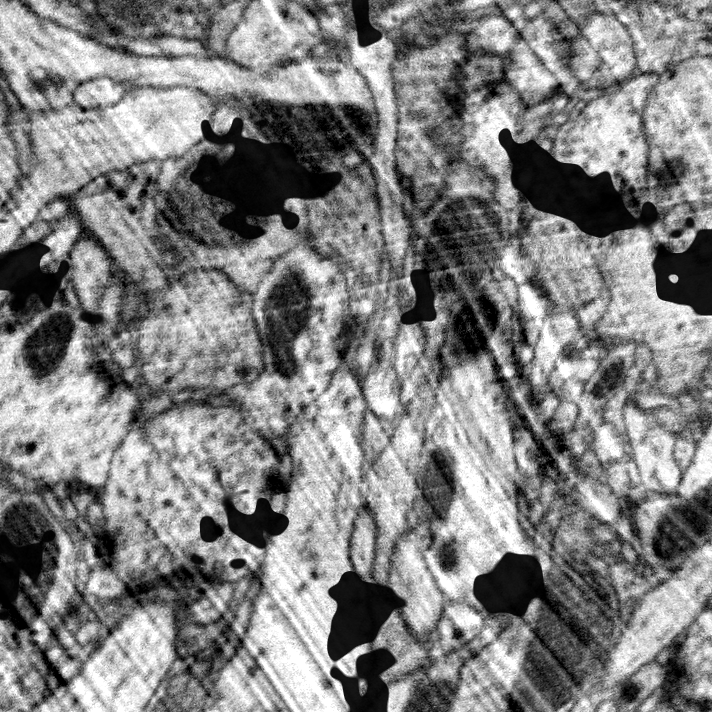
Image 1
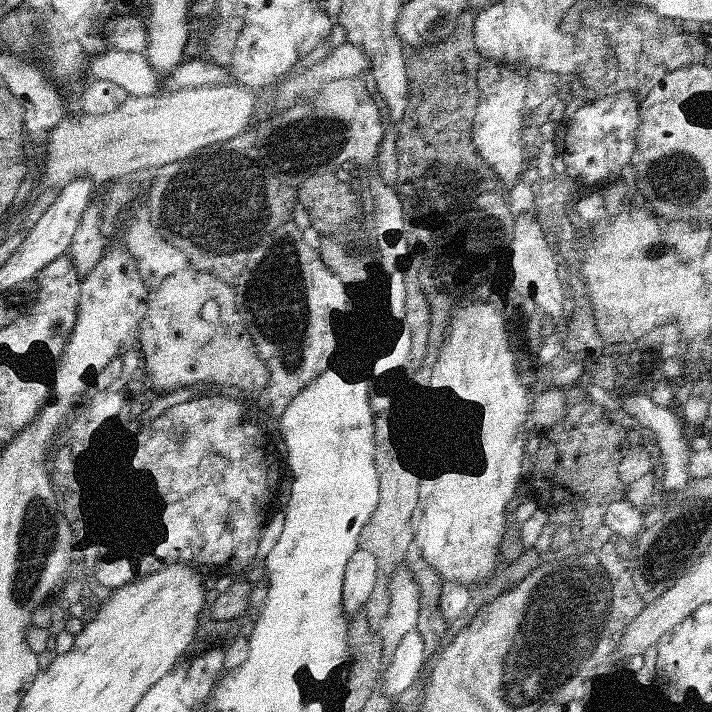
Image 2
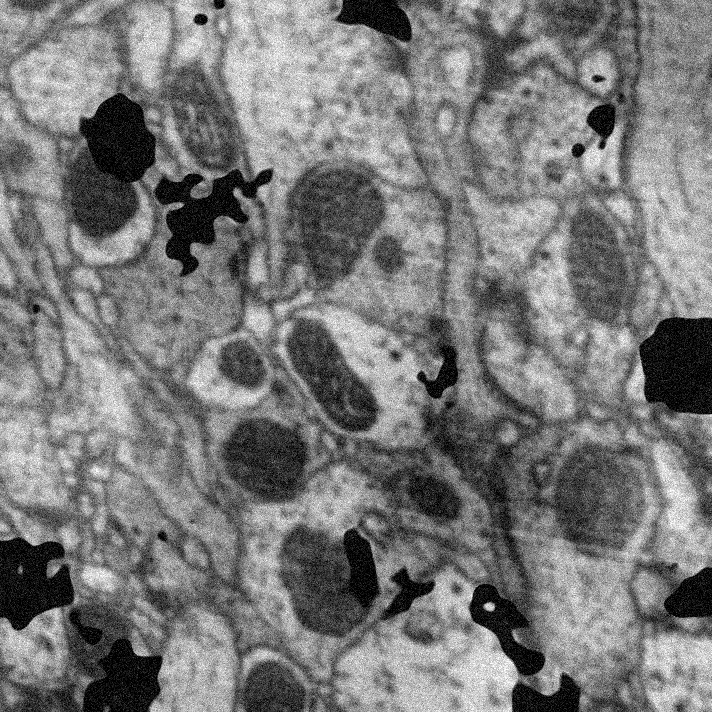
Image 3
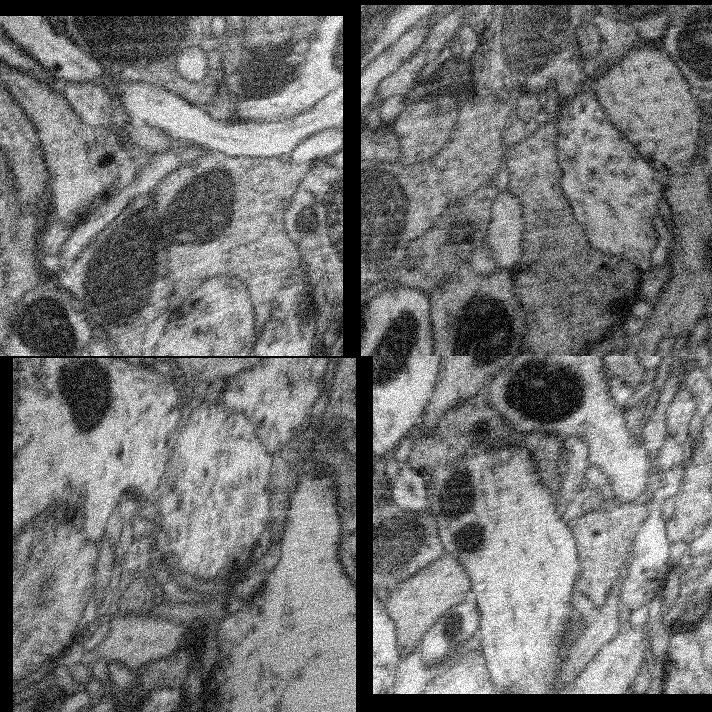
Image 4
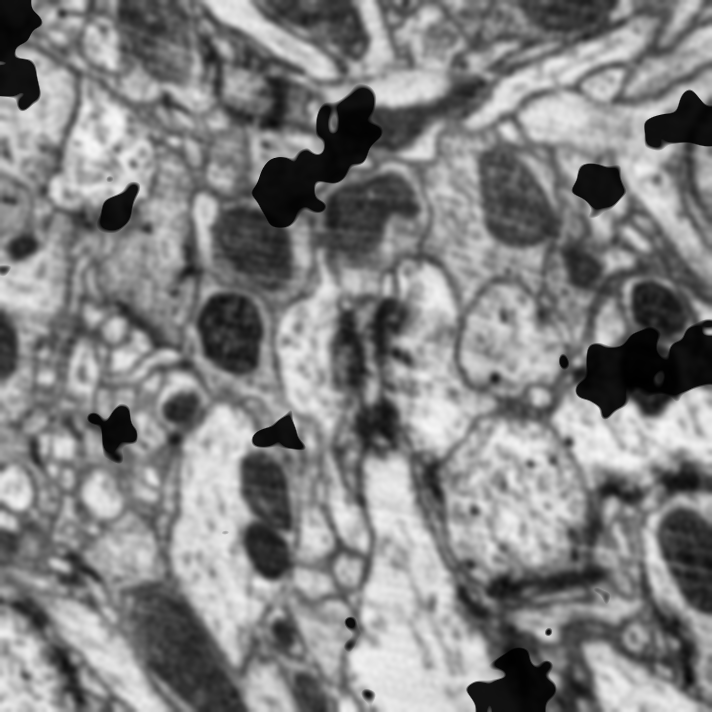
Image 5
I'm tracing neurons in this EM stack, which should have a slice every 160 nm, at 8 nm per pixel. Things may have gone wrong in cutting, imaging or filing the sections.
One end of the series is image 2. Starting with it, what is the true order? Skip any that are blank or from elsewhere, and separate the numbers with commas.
2, 1, 5, 4, 3

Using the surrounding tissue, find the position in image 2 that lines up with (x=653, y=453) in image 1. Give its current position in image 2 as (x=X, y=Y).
(x=681, y=463)

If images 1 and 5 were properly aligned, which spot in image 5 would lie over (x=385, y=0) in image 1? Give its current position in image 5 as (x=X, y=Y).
(x=317, y=15)

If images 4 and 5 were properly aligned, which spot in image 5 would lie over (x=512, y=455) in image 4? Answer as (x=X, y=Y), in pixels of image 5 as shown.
(x=209, y=452)

